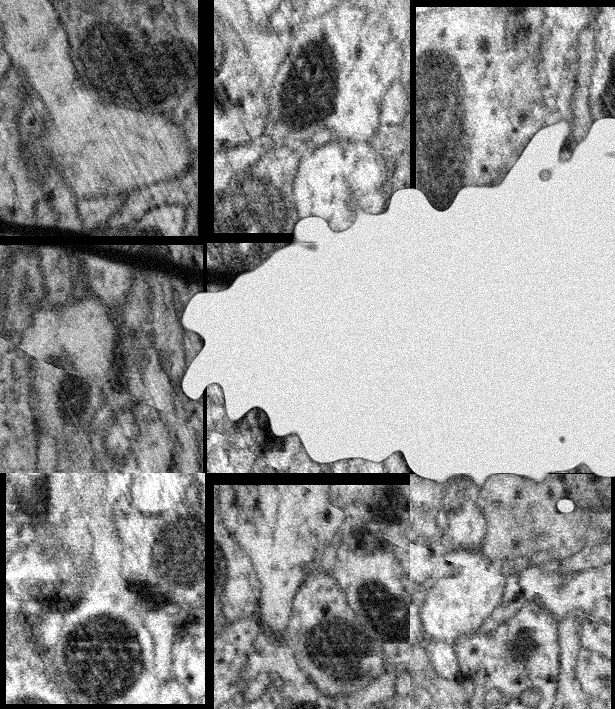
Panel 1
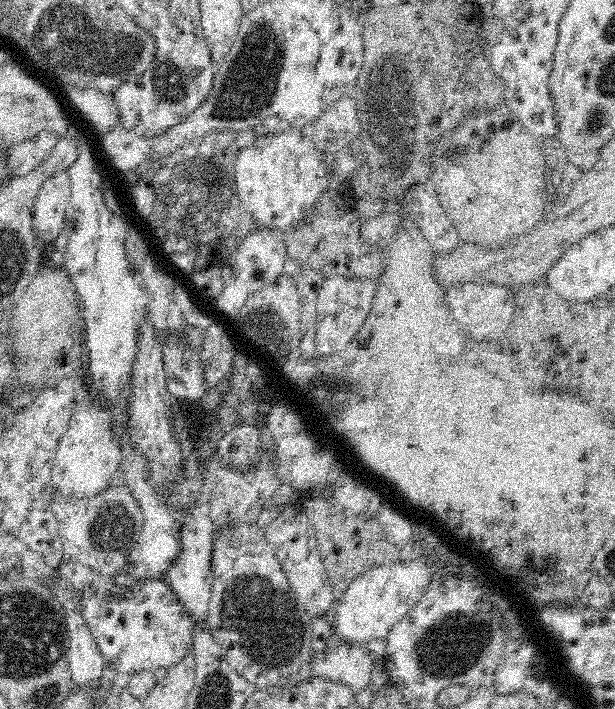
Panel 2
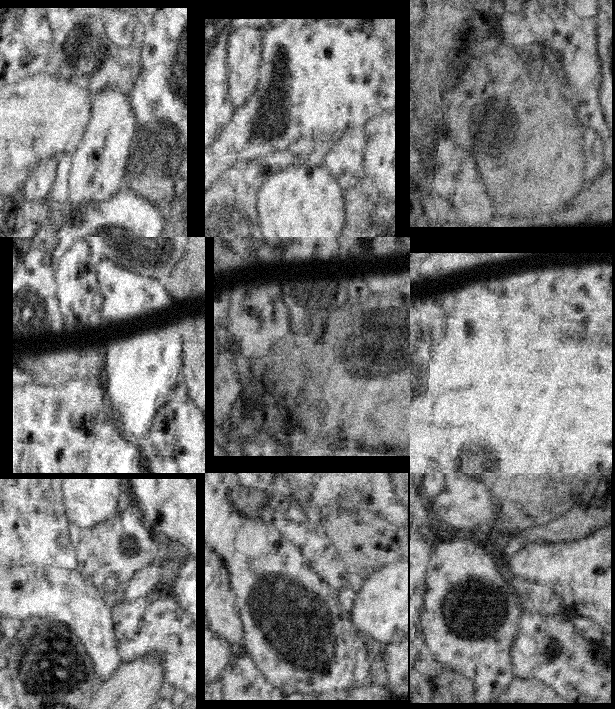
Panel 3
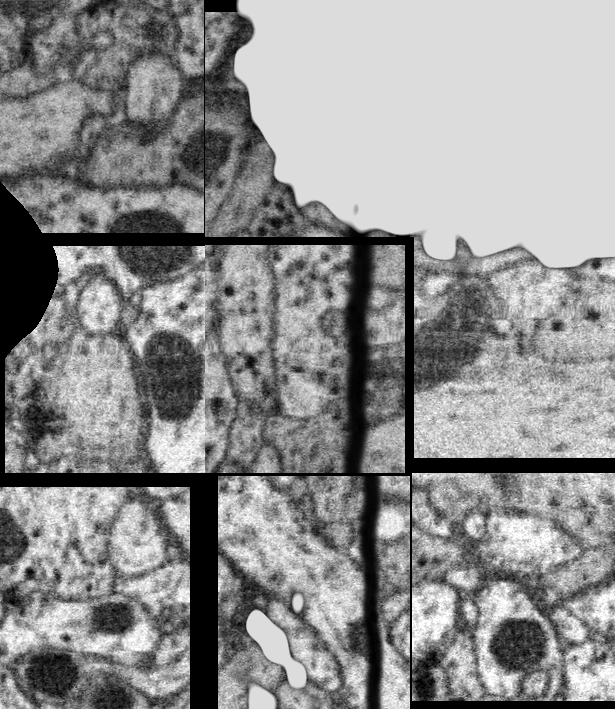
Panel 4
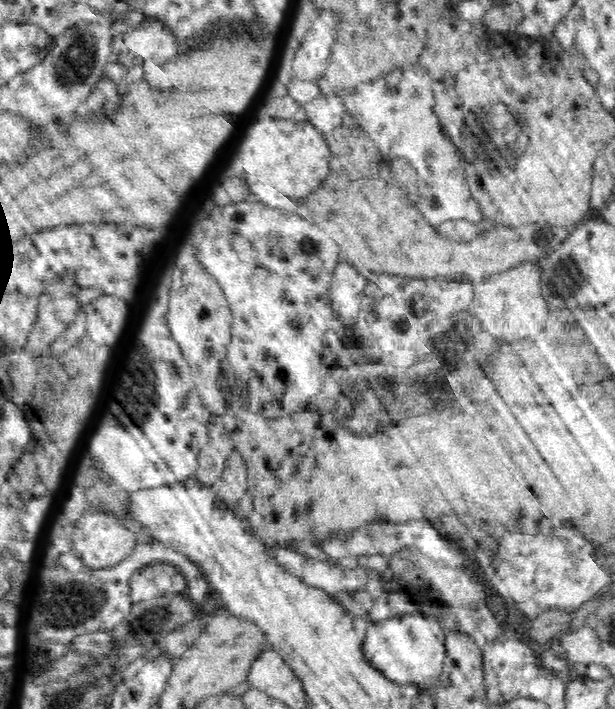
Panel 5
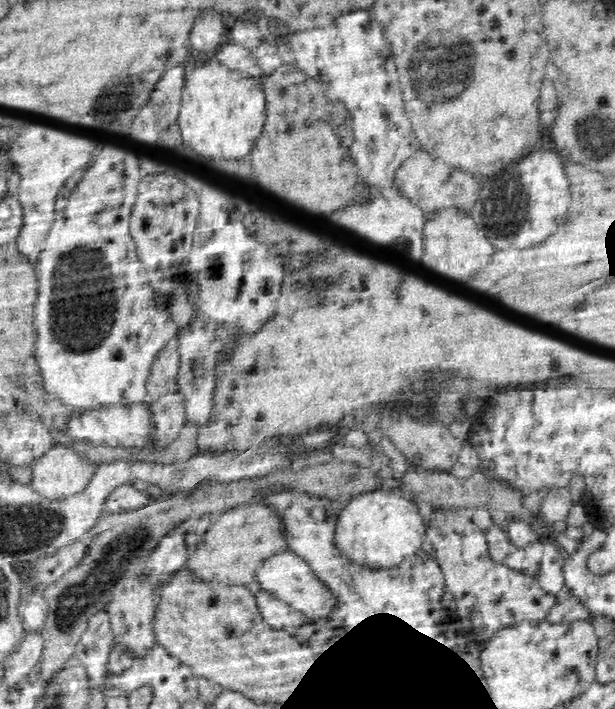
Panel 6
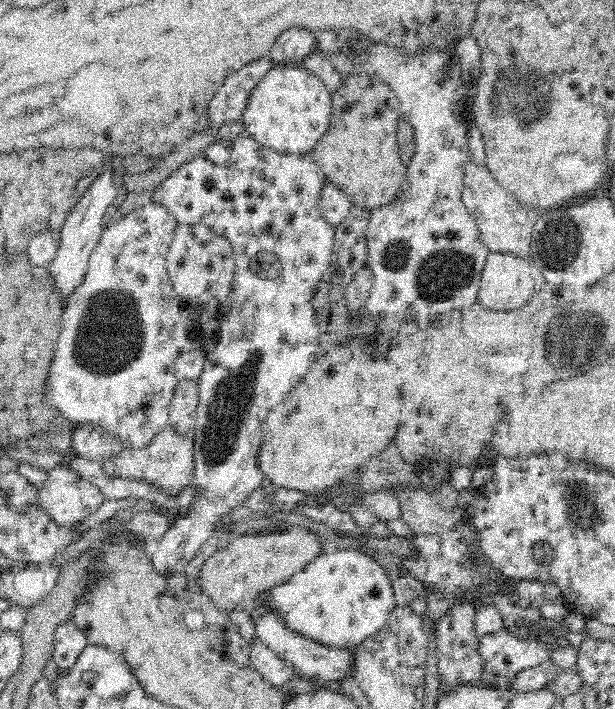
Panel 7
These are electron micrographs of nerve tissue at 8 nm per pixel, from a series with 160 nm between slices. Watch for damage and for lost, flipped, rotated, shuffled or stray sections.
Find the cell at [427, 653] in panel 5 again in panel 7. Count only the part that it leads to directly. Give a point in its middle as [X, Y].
[341, 599]

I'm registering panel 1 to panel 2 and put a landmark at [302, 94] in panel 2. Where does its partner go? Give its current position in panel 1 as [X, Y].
[352, 95]

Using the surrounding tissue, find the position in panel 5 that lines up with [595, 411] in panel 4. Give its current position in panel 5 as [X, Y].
[584, 432]

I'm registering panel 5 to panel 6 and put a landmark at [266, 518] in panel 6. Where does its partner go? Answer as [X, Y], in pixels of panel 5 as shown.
[272, 623]

